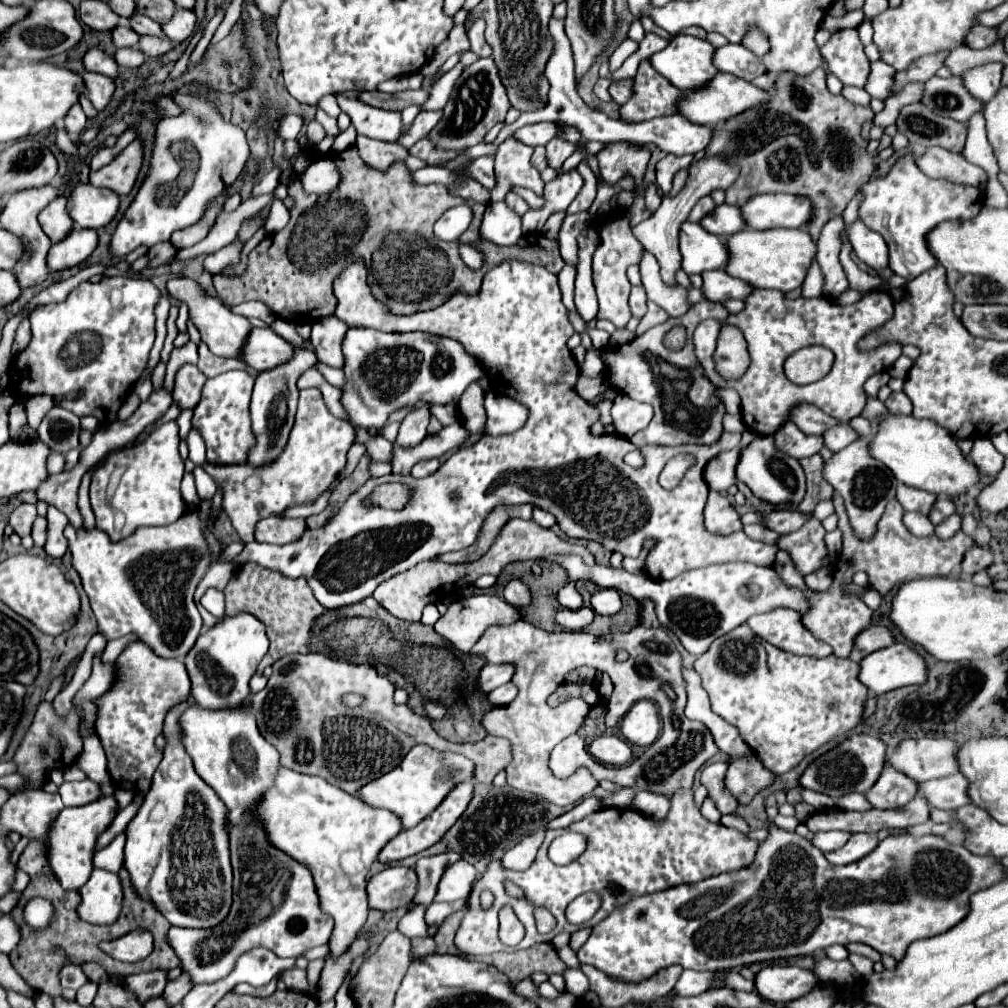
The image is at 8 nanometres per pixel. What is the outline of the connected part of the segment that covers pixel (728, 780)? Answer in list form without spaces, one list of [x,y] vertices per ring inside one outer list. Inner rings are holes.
[[[757,758],[731,760],[725,776],[725,786],[739,800],[741,806],[747,806],[761,788],[773,782],[773,778],[775,774],[771,774],[769,770],[763,770]]]

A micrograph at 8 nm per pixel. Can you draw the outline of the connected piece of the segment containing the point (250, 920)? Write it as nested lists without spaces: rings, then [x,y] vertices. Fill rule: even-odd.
[[[245,700],[237,708],[223,708],[223,710],[205,710],[199,706],[189,706],[179,718],[179,728],[181,728],[181,742],[193,760],[195,772],[217,792],[217,796],[229,808],[229,820],[233,826],[229,834],[229,842],[231,842],[231,864],[233,864],[233,876],[235,876],[233,904],[225,922],[213,928],[173,928],[173,926],[169,928],[167,944],[173,948],[173,952],[181,960],[181,970],[189,974],[193,986],[215,984],[231,974],[241,954],[253,948],[267,948],[279,958],[299,958],[307,950],[327,944],[333,930],[333,918],[321,912],[319,898],[317,898],[315,884],[309,870],[301,866],[299,862],[293,862],[287,854],[281,854],[279,850],[269,848],[263,828],[249,818],[251,806],[261,798],[261,794],[269,786],[273,786],[273,778],[279,768],[277,750],[269,746],[269,742],[265,742],[257,730],[255,718],[251,714],[251,700]],[[271,894],[285,894],[279,908],[271,908]]]

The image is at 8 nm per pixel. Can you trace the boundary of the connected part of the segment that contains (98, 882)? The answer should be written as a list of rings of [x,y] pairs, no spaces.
[[[93,870],[87,886],[81,888],[81,898],[83,898],[83,902],[77,910],[81,920],[91,922],[91,924],[111,924],[111,922],[115,922],[117,916],[119,916],[119,910],[121,910],[121,900],[123,900],[123,886],[121,886],[119,876],[105,872],[105,870]]]

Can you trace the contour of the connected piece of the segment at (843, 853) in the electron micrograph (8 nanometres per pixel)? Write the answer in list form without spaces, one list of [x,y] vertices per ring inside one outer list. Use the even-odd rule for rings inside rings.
[[[853,834],[851,840],[843,848],[837,848],[833,852],[825,852],[825,858],[831,864],[851,864],[851,862],[857,862],[859,858],[863,858],[865,854],[869,854],[875,846],[877,846],[875,836]]]

